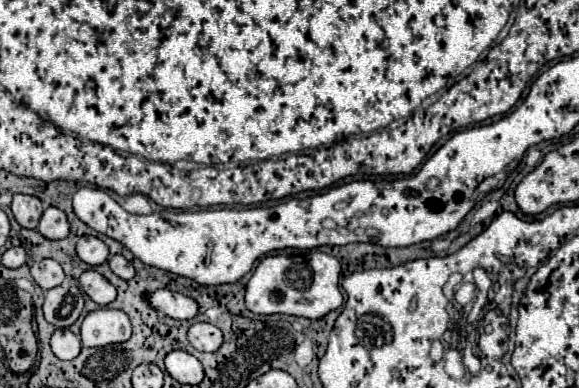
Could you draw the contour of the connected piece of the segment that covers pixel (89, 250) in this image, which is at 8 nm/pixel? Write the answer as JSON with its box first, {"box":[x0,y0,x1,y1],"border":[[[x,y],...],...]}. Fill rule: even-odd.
{"box":[76,236,108,266],"border":[[[82,236],[76,244],[76,252],[78,258],[90,266],[100,266],[108,262],[108,246],[94,236]]]}

